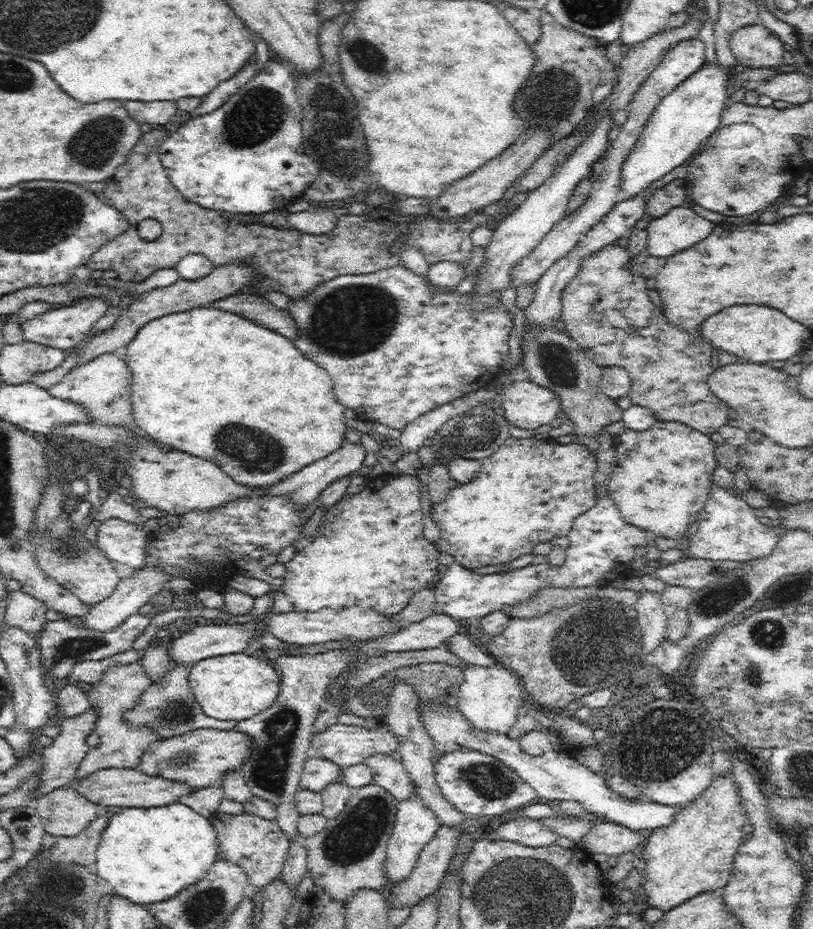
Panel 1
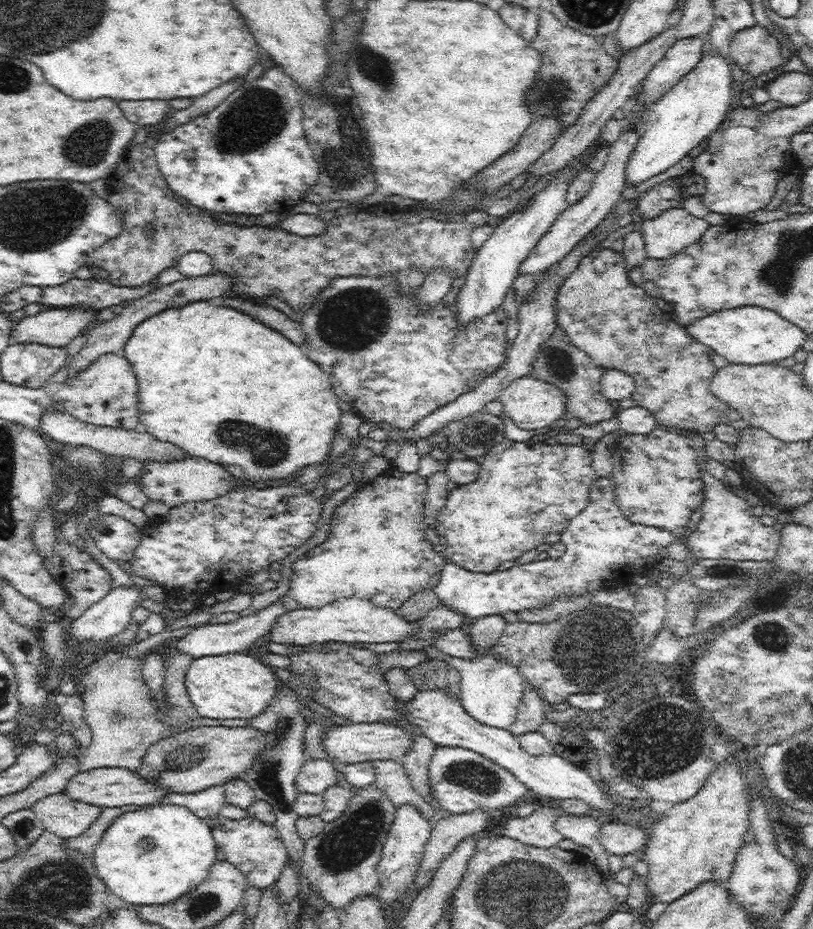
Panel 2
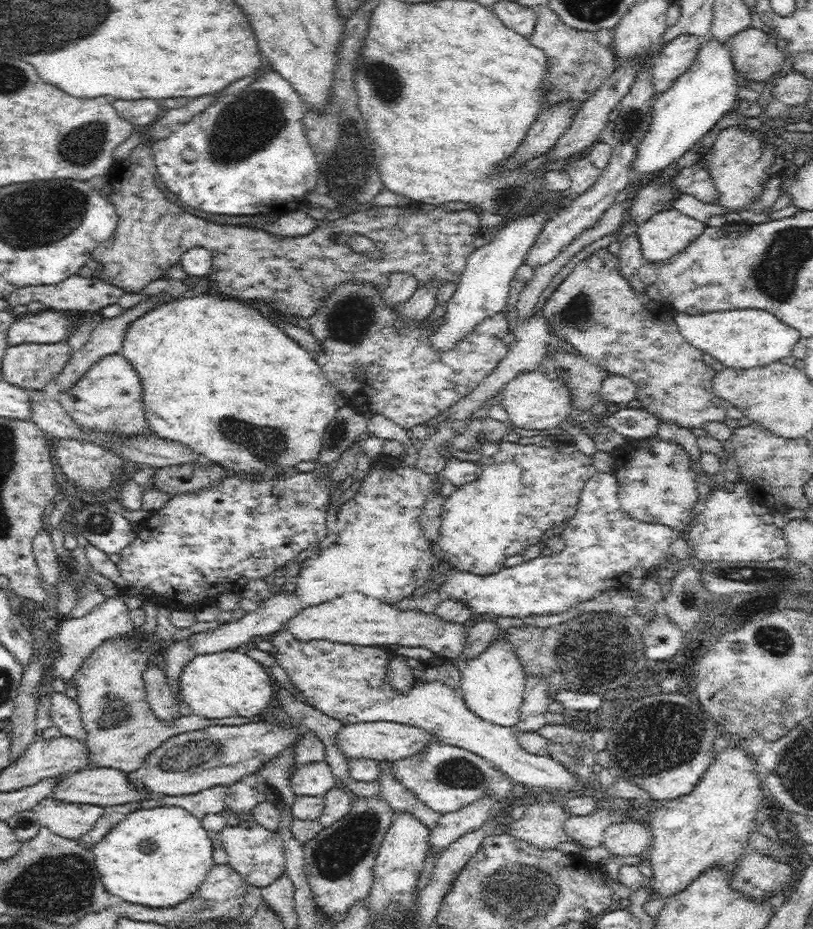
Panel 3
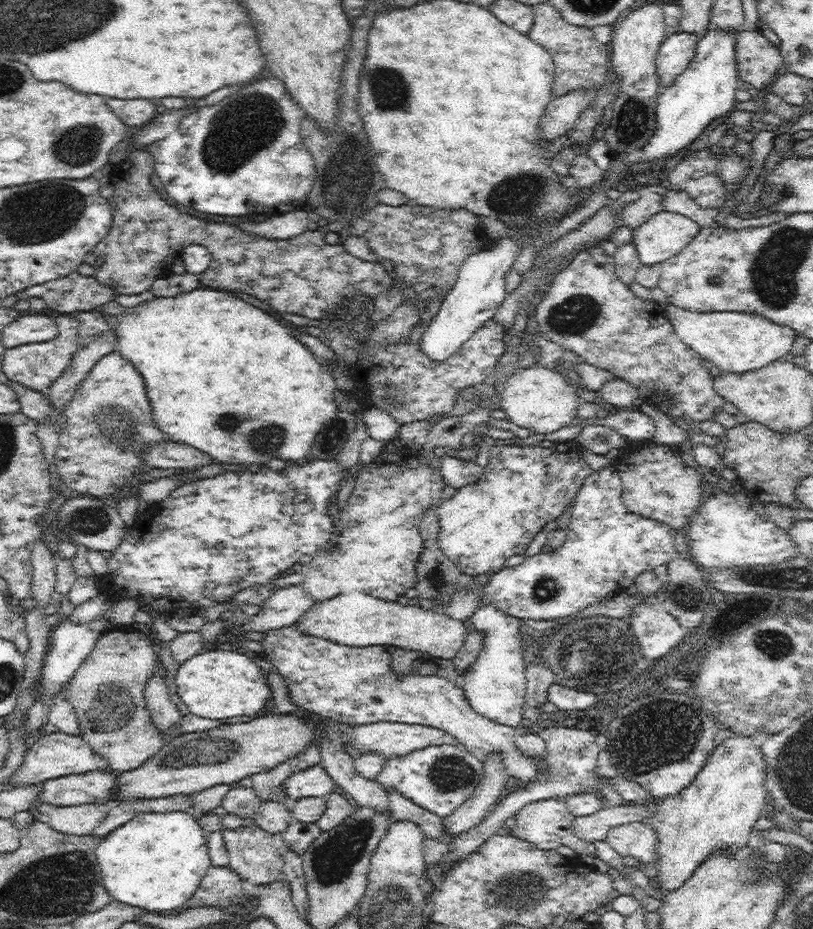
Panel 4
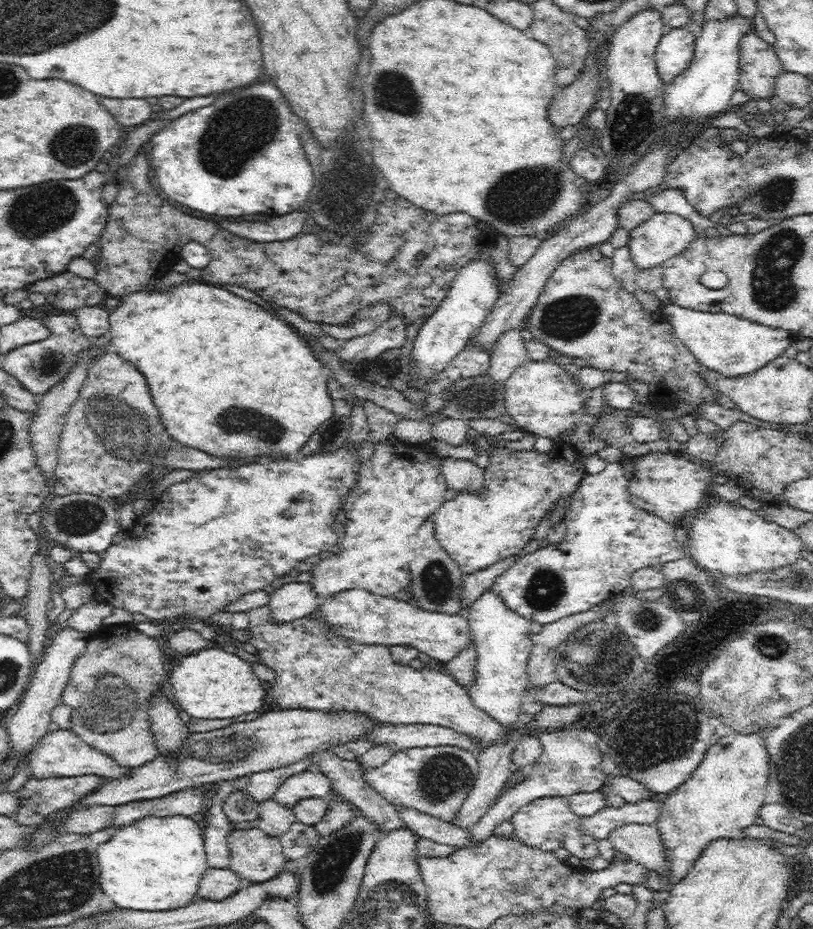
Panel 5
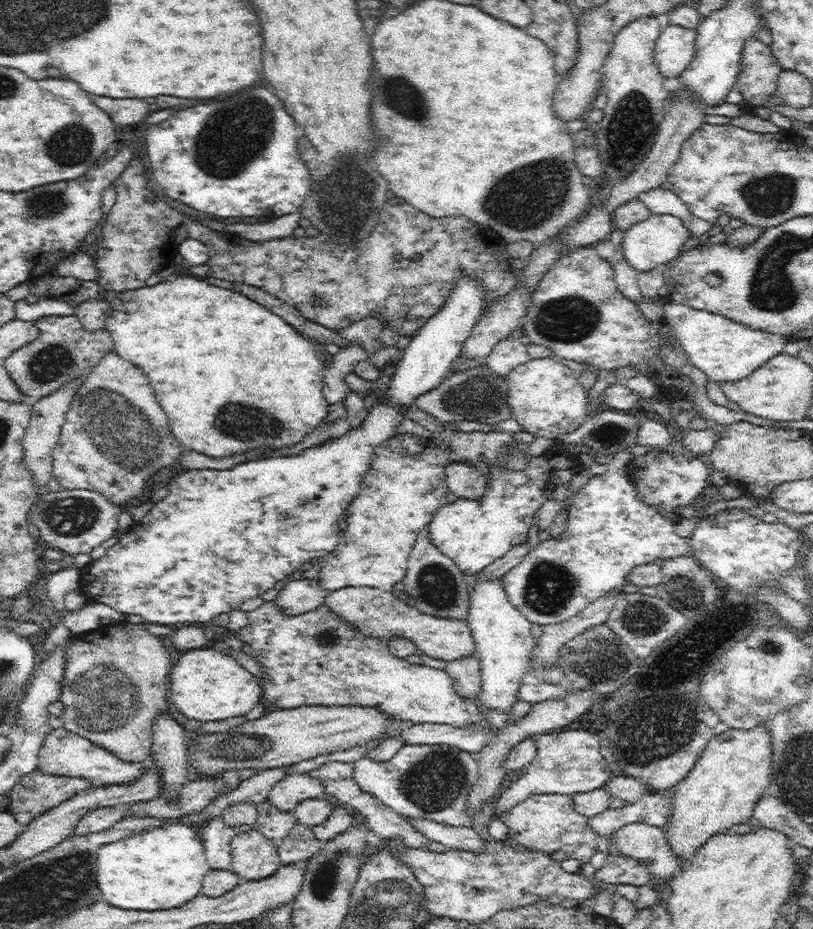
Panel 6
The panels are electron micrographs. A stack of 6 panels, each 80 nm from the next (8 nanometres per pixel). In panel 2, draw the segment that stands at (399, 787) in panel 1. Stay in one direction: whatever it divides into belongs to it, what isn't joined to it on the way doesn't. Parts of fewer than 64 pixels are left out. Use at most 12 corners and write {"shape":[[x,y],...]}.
{"shape":[[373,760],[374,785],[396,808],[414,805],[426,819],[436,810],[416,792],[400,760]]}

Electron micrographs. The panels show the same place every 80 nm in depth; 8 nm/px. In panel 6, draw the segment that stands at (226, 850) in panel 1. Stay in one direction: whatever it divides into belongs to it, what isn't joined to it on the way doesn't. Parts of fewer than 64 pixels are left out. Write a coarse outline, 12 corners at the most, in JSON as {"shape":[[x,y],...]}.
{"shape":[[258,829],[231,840],[241,881],[272,876],[280,868],[278,842]]}

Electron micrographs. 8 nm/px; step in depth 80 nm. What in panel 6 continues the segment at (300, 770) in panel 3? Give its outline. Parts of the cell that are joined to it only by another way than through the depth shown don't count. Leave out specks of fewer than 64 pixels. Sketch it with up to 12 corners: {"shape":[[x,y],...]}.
{"shape":[[292,773],[272,786],[268,801],[293,812],[300,801],[325,797],[320,779]]}

